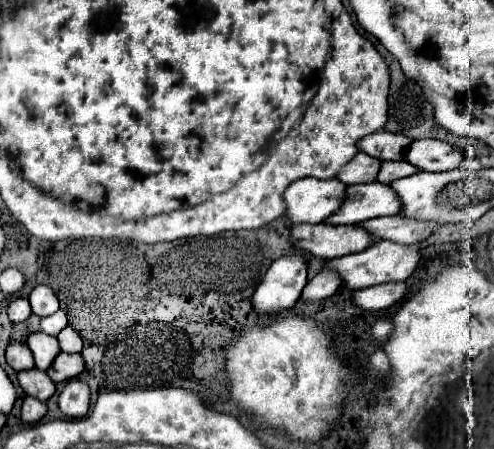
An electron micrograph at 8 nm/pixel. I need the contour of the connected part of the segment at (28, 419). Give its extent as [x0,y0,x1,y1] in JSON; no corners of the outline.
[21,396,47,424]

